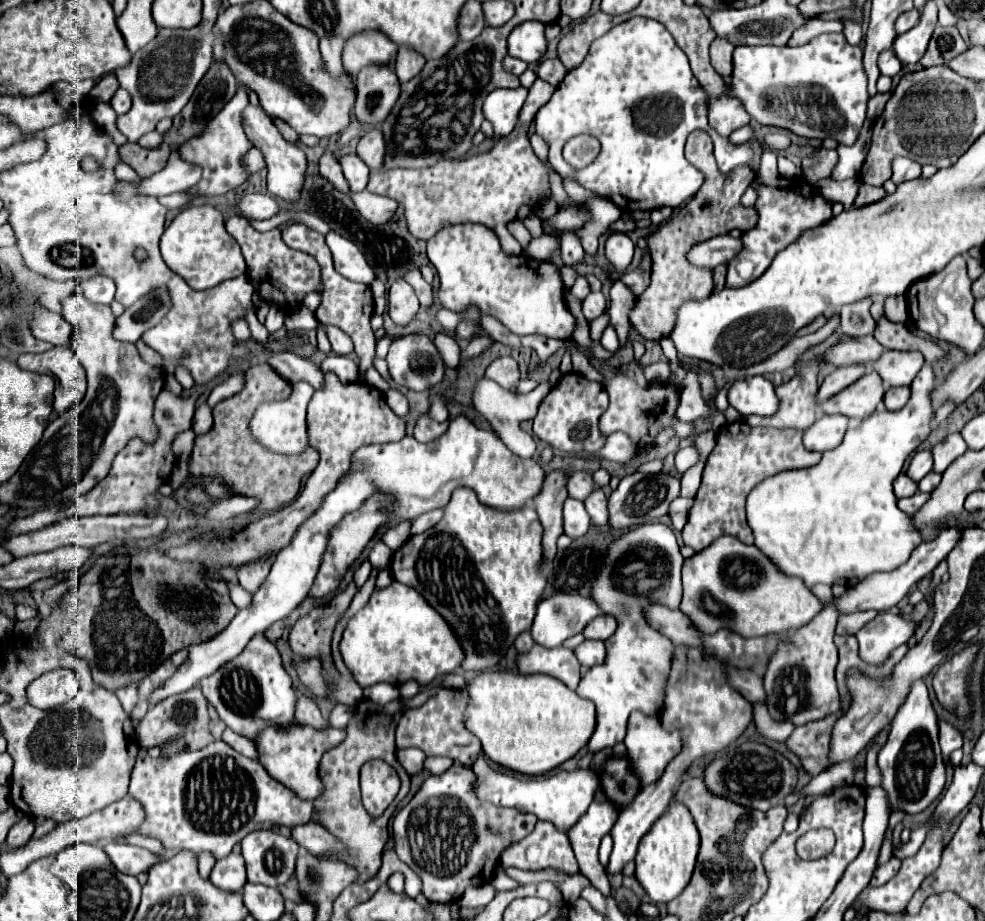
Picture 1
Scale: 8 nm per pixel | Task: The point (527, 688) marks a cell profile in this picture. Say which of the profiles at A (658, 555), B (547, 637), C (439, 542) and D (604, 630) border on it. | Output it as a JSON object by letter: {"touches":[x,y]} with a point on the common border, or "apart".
{"A":{"touches":[594,710]},"B":"apart","C":{"touches":[484,670]},"D":"apart"}

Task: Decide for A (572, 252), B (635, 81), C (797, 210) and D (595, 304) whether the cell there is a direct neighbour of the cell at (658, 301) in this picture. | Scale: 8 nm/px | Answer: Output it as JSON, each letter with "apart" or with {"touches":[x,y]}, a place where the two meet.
{"A":"apart","B":{"touches":[699,169]},"C":{"touches":[755,222]},"D":"apart"}

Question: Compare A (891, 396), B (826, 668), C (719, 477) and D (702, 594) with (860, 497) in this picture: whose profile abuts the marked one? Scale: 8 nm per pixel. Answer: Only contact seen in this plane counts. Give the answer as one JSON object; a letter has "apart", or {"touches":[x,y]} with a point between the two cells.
{"A":{"touches":[904,405]},"B":{"touches":[821,583]},"C":{"touches":[761,481]},"D":{"touches":[779,567]}}

